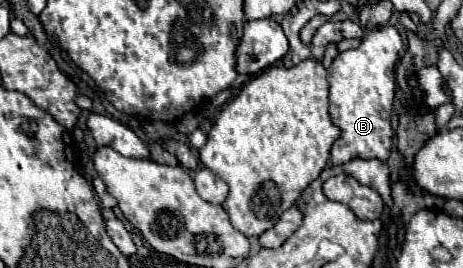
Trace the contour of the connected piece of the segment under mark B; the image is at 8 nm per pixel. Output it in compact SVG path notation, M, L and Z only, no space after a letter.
M392 26L372 30L358 48L340 52L328 68L328 96L330 114L342 136L332 146L332 164L340 166L354 158L376 158L386 162L393 146L394 130L391 126L392 100L394 100L394 64L402 38Z

